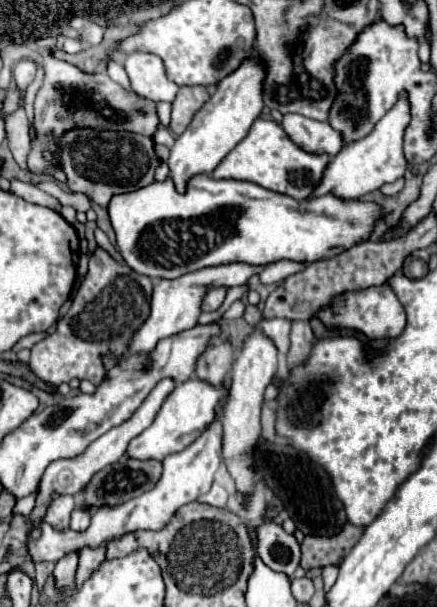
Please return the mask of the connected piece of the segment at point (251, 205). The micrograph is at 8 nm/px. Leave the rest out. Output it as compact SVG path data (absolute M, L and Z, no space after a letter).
M198 174L186 182L186 190L178 192L172 178L124 194L114 194L108 204L112 228L116 232L118 250L124 262L138 274L150 278L180 278L188 272L228 264L272 264L278 260L322 260L368 240L372 224L378 218L378 206L360 200L340 200L332 194L314 200L294 200L290 196L266 190L254 182L216 180L208 174Z

